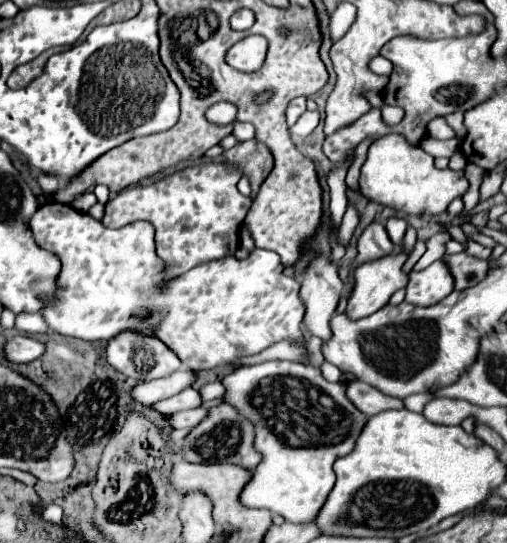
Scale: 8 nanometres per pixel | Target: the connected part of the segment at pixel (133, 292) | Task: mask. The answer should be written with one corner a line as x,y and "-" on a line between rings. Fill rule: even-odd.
50,201
40,205
32,215
30,229
38,247
54,253
62,261
54,299
42,307
46,325
56,333
86,341
108,341
124,329
136,329
148,335
154,333
174,349
186,367
194,371
212,369
246,355
256,355
284,339
304,339
302,319
306,309
300,299
300,283
282,273
282,261
274,251
252,249
250,257
242,261
234,255
210,261
190,269
174,281
164,281
164,289
154,289
158,273
162,273
162,261
154,251
154,227
146,221
130,223
120,229
108,229
88,213

